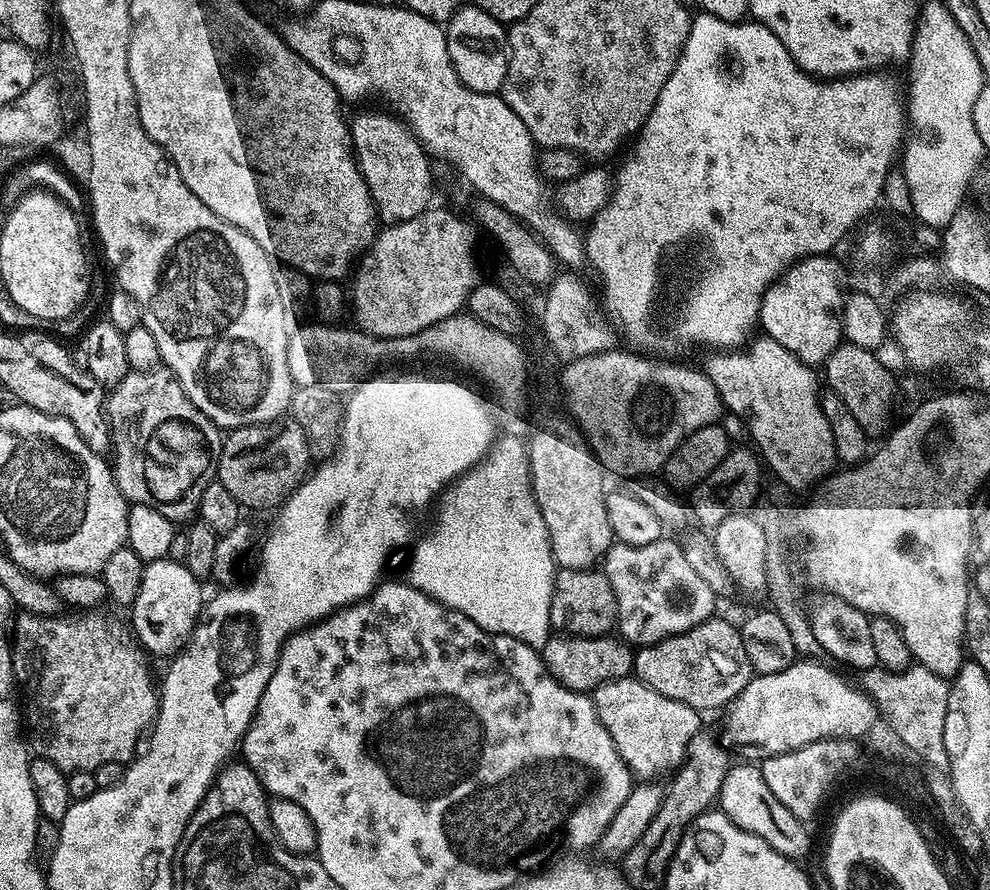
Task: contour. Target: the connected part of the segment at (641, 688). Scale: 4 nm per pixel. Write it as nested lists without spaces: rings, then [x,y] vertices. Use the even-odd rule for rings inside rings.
[[[632,676],[606,682],[592,689],[590,695],[598,718],[602,726],[606,726],[618,754],[640,778],[656,778],[667,768],[679,768],[684,763],[690,738],[702,731],[701,713],[697,709],[686,706],[686,702],[674,702],[674,698],[658,694],[658,690],[650,690],[650,686]]]

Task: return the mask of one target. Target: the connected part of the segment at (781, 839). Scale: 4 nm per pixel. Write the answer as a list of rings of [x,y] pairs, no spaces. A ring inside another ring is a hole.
[[[738,762],[729,768],[726,782],[722,782],[722,790],[718,797],[719,811],[728,815],[730,822],[734,822],[734,826],[762,838],[762,842],[766,842],[770,846],[774,846],[774,850],[778,850],[778,854],[799,861],[800,856],[806,855],[812,848],[812,840],[808,837],[809,825],[805,821],[798,819],[794,814],[790,814],[790,810],[786,810],[786,806],[782,806],[782,802],[778,802],[778,798],[774,798],[770,786],[766,786],[766,778],[762,778],[762,770],[759,766],[755,763],[752,764],[752,762],[744,763],[748,764]]]

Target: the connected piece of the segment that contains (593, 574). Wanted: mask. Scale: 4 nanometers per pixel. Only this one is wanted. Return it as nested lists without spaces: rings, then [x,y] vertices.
[[[560,568],[556,573],[550,602],[550,622],[557,633],[570,636],[606,636],[617,627],[616,594],[602,570]]]

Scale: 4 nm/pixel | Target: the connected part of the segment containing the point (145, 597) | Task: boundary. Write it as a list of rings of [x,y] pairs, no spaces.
[[[167,558],[145,563],[138,598],[130,605],[130,627],[137,641],[153,657],[171,658],[190,639],[206,603],[206,596],[200,593],[200,588],[201,581],[196,580],[183,563]]]

